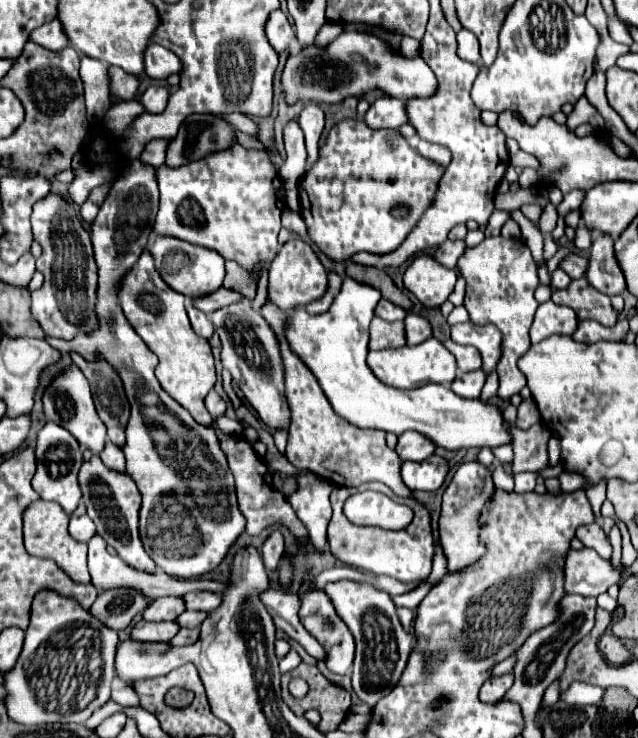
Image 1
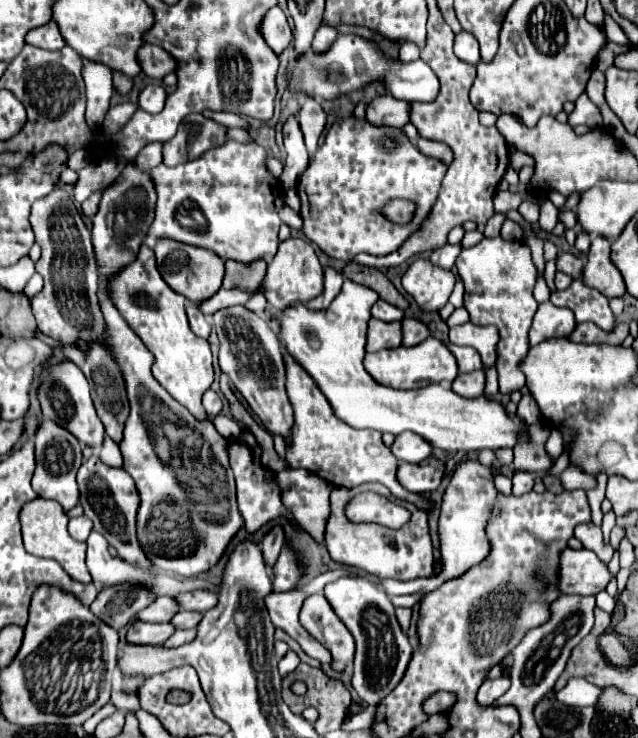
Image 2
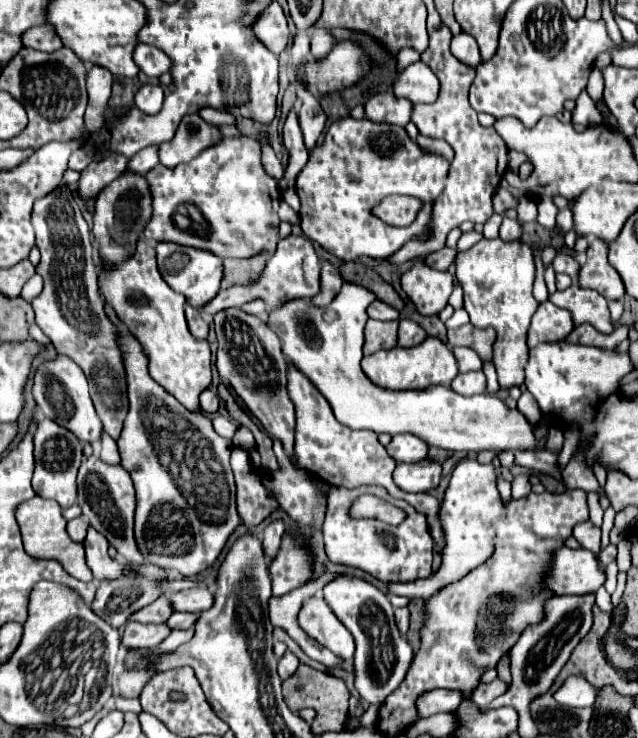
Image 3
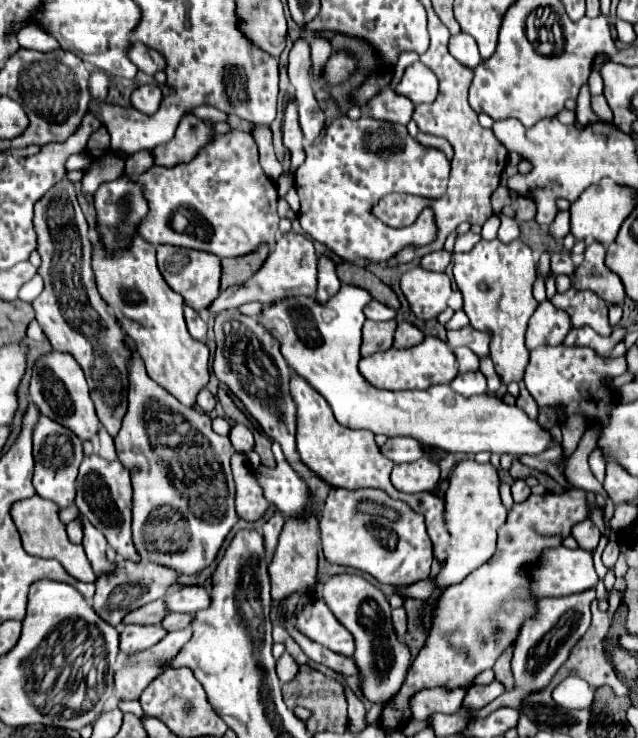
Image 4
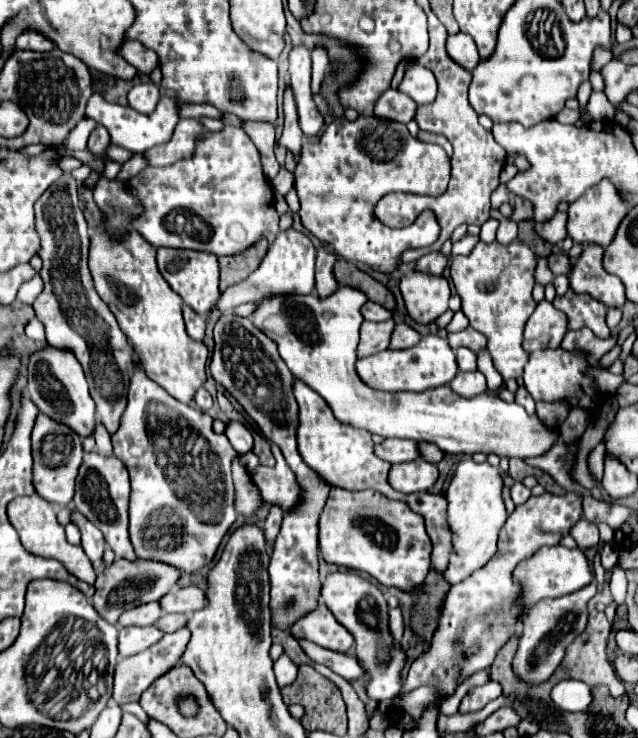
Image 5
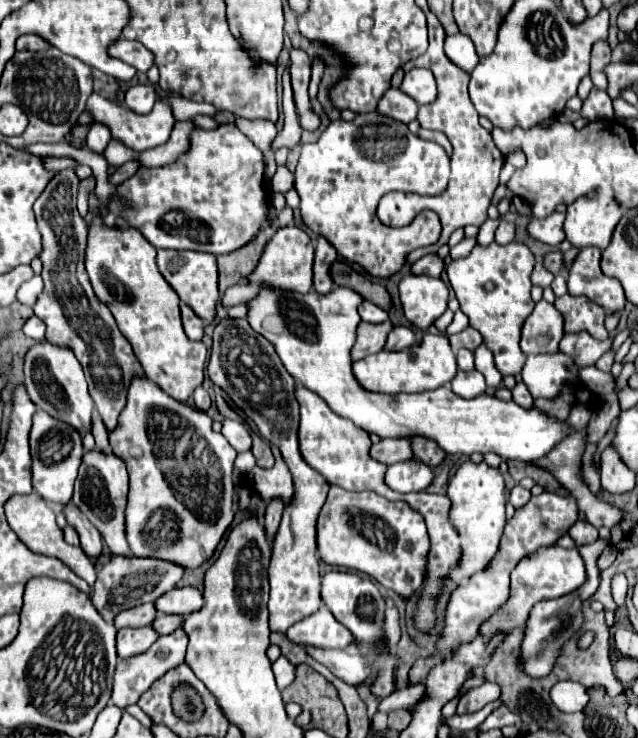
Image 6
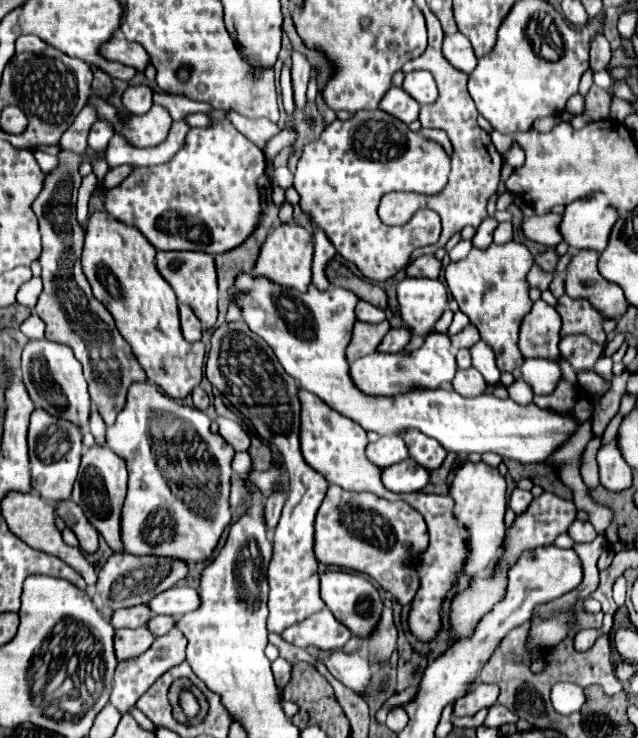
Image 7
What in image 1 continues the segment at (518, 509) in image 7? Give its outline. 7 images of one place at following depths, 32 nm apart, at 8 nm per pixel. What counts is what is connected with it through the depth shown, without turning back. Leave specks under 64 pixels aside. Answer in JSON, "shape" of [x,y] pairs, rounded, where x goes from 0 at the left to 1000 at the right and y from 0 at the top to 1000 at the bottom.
{"shape":[[[831,640],[806,642],[806,667],[812,667],[812,669],[834,667],[837,659],[840,659],[840,645],[843,642],[831,642]]]}

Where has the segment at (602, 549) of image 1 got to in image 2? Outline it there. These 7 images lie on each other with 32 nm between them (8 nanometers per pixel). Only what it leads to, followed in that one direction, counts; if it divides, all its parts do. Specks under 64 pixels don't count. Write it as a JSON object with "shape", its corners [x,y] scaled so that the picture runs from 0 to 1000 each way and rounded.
{"shape":[[[928,707],[903,713],[900,726],[912,734],[915,743],[922,743],[922,745],[928,745],[928,748],[940,748],[940,745],[947,745],[950,740],[958,740],[956,737],[944,734],[944,718],[940,718],[937,713],[931,713]]]}

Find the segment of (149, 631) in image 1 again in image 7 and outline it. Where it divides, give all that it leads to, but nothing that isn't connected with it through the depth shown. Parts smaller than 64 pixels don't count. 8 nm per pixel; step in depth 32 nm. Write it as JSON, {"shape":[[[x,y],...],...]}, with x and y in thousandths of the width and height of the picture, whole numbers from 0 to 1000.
{"shape":[[[229,851],[182,854],[182,862],[179,862],[182,892],[185,894],[201,894],[207,889],[219,889],[219,883],[229,883],[235,878],[238,867],[241,867],[241,862]]]}

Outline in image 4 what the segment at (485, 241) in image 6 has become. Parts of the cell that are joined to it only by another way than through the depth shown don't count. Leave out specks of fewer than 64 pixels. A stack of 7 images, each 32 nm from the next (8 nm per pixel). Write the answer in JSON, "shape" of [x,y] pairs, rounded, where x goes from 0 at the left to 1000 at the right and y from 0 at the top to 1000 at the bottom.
{"shape":[[[768,295],[768,298],[755,306],[755,322],[759,322],[759,325],[774,325],[774,322],[777,322],[777,314],[781,314],[781,306],[784,306],[784,298],[781,298],[781,295]]]}

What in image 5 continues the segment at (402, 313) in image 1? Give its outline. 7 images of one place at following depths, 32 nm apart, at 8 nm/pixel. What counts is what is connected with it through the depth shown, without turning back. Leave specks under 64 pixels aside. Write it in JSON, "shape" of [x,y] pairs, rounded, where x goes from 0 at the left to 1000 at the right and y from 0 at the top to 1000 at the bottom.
{"shape":[[[574,409],[567,417],[564,417],[571,434],[580,434],[580,436],[602,436],[608,431],[614,431],[614,423],[599,417],[596,412],[586,412],[586,409]]]}

